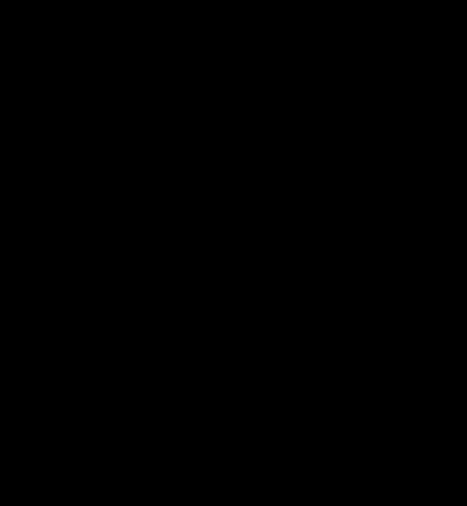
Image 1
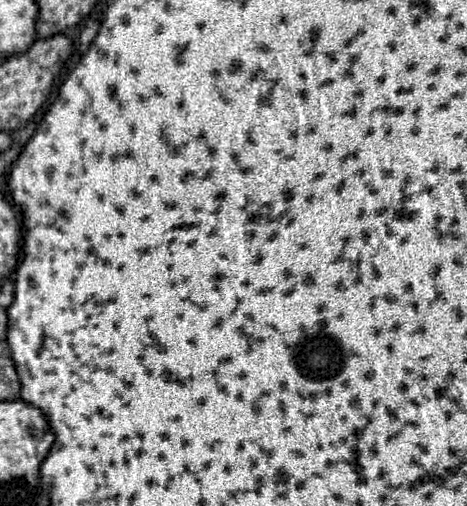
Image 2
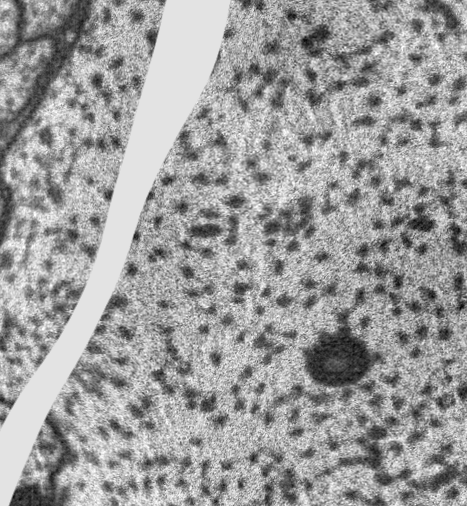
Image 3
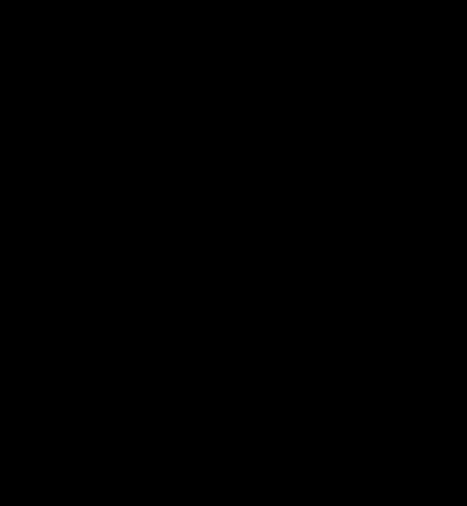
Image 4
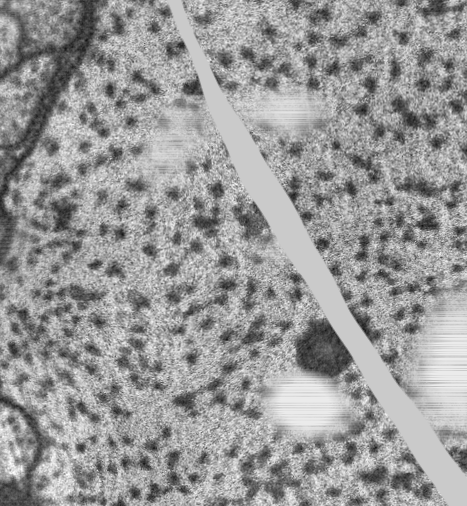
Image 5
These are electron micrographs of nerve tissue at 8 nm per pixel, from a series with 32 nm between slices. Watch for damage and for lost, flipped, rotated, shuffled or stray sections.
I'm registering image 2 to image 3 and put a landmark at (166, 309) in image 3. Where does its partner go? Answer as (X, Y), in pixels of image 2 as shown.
(148, 300)

